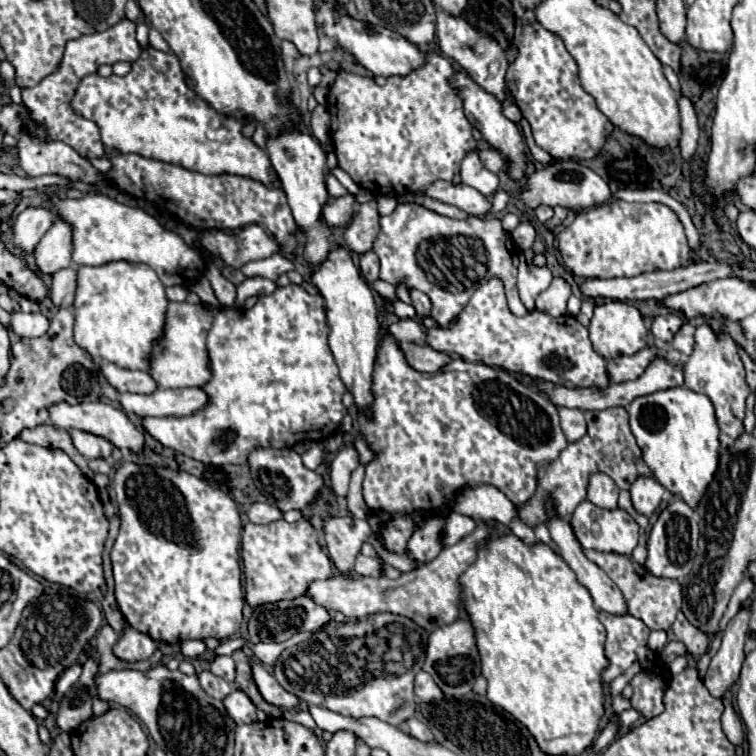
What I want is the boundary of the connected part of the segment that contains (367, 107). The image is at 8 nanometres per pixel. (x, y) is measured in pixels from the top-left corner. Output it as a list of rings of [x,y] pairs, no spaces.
[[[425,52],[425,64],[415,68],[413,72],[409,72],[407,76],[391,76],[387,78],[387,82],[383,86],[379,86],[373,78],[363,78],[357,74],[349,74],[349,72],[337,72],[337,80],[331,84],[329,94],[327,94],[327,110],[331,114],[331,138],[333,138],[333,148],[335,148],[335,156],[339,160],[339,166],[353,178],[355,184],[359,184],[363,190],[369,190],[371,194],[395,194],[395,196],[403,196],[409,192],[421,192],[421,188],[425,188],[425,184],[431,184],[433,180],[453,180],[455,174],[459,174],[459,164],[465,156],[465,152],[469,152],[469,148],[475,148],[477,142],[471,136],[471,124],[463,114],[463,104],[461,98],[457,96],[457,92],[449,86],[449,76],[453,74],[453,64],[449,58],[445,58],[443,54],[437,52]]]

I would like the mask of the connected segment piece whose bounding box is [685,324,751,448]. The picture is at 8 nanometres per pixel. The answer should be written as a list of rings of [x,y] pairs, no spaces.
[[[699,324],[695,332],[695,348],[685,364],[685,386],[693,392],[705,394],[711,398],[715,406],[715,416],[719,424],[719,440],[721,446],[727,448],[733,444],[733,440],[743,432],[743,418],[745,418],[745,400],[751,394],[747,380],[745,380],[745,368],[737,354],[737,346],[733,338],[725,332],[715,332],[709,324]]]

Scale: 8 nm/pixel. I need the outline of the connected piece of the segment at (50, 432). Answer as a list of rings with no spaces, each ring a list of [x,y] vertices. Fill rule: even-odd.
[[[41,424],[37,428],[31,428],[31,430],[21,432],[19,438],[23,442],[29,442],[29,444],[37,444],[37,446],[45,446],[45,448],[59,448],[59,450],[67,452],[67,456],[79,466],[79,470],[87,478],[93,478],[93,472],[87,466],[87,458],[77,452],[77,448],[73,446],[73,440],[71,440],[71,436],[69,436],[67,430],[59,430],[59,428]]]

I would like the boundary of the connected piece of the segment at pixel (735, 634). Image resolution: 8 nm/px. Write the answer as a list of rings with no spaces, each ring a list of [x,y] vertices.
[[[739,610],[737,616],[727,624],[727,630],[721,640],[721,648],[711,658],[711,664],[705,672],[703,682],[707,690],[717,698],[723,698],[725,692],[733,688],[739,680],[739,672],[745,660],[743,642],[745,642],[747,622],[749,622],[749,612]]]

